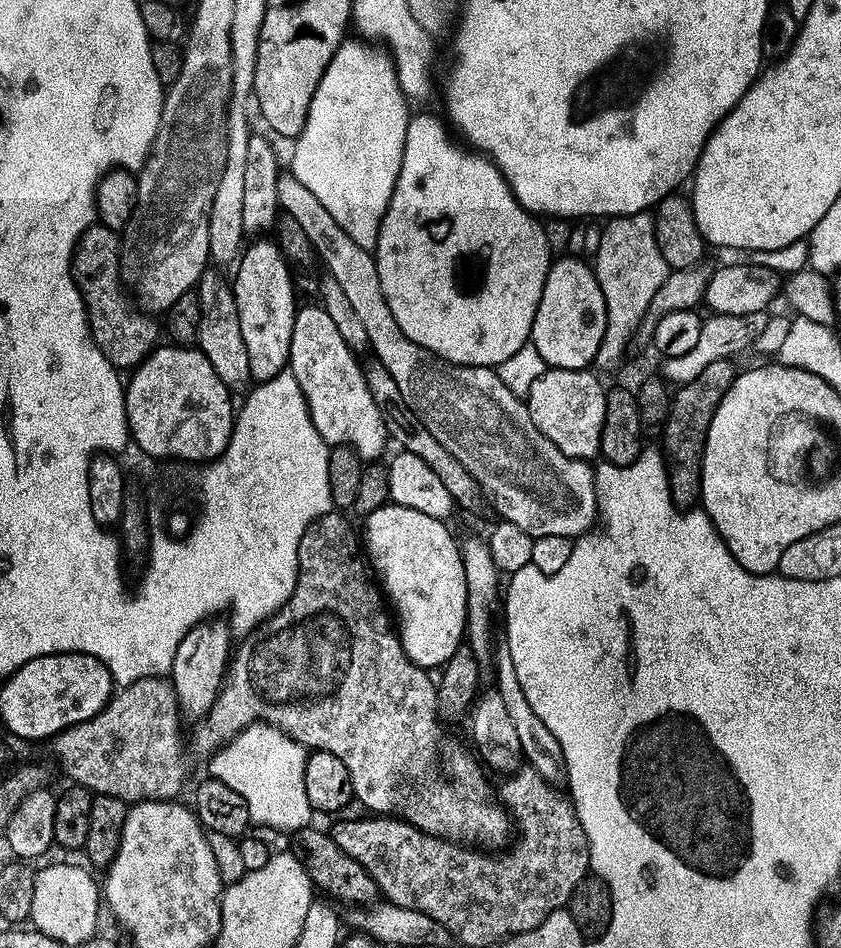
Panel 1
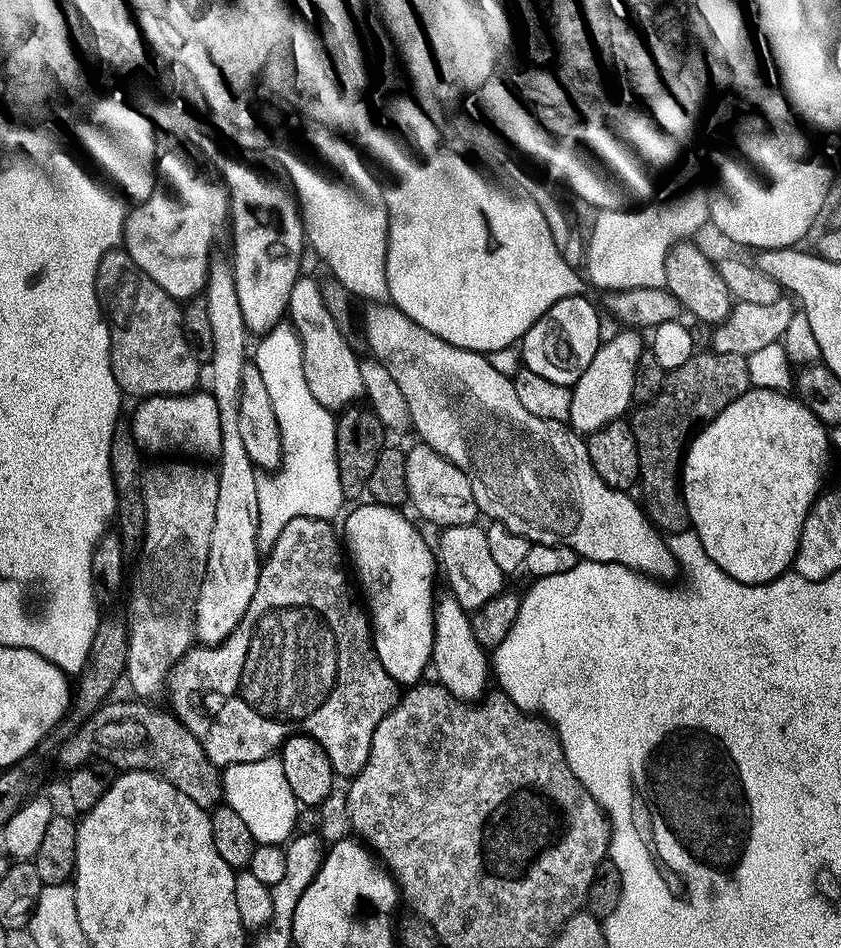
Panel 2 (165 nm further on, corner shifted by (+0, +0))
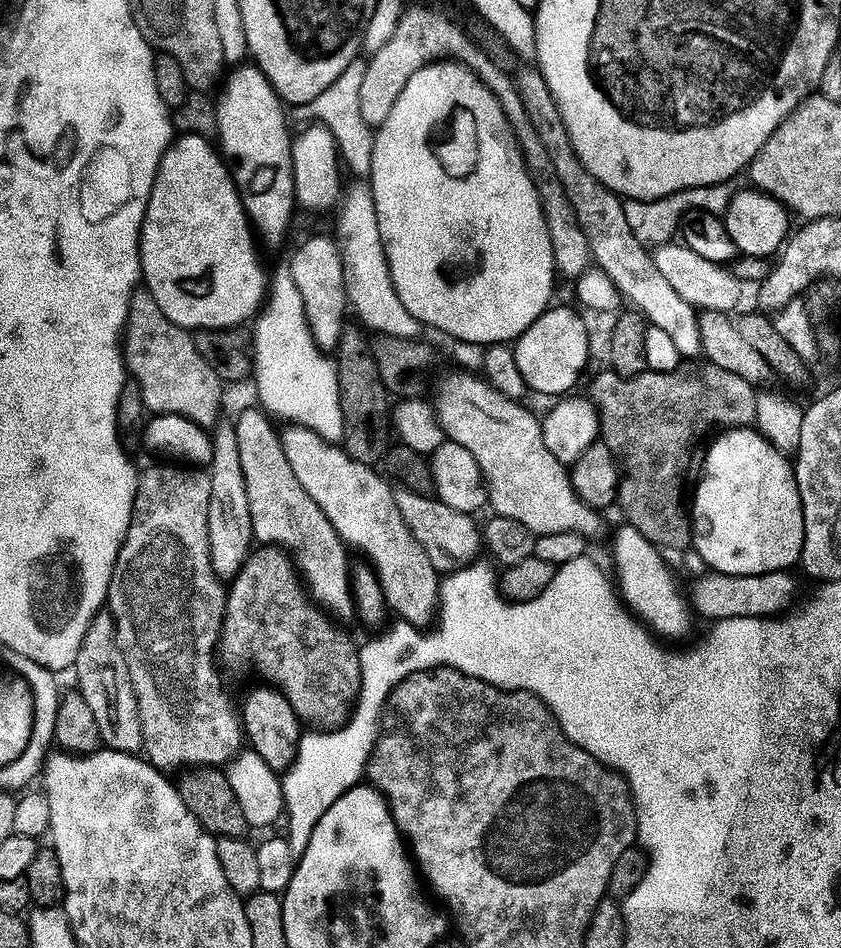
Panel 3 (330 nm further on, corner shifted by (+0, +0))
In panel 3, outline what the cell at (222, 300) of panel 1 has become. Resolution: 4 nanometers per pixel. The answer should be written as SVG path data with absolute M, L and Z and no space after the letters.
M256 408L242 409L234 419L238 462L241 463L245 482L253 537L260 540L261 545L286 550L297 573L302 577L307 595L325 613L331 614L337 621L353 619L354 597L346 545L327 520L326 514L299 485L283 454L277 429L272 429L268 422L269 413Z

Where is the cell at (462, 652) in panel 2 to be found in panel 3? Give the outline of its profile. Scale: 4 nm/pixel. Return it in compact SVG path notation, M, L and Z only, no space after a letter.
M288 424L283 428L278 434L280 445L299 485L326 514L327 520L333 526L340 540L347 547L360 550L370 560L368 561L369 567L376 573L376 580L379 582L380 592L383 594L387 609L394 610L399 619L409 619L417 626L424 626L428 619L431 621L438 608L438 593L440 591L438 573L431 565L426 550L415 540L414 534L407 528L401 511L398 510L395 489L390 488L391 483L377 469L350 458L343 447L322 439L308 427L302 427L300 424Z

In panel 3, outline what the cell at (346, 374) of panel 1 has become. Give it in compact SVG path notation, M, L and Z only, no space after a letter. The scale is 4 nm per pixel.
M331 235L328 236L312 236L309 240L302 241L293 250L292 261L287 261L286 264L294 278L294 286L298 286L310 334L321 350L335 349L346 323L344 308L346 312L349 307L348 295L344 292L344 270L340 251L337 241Z

